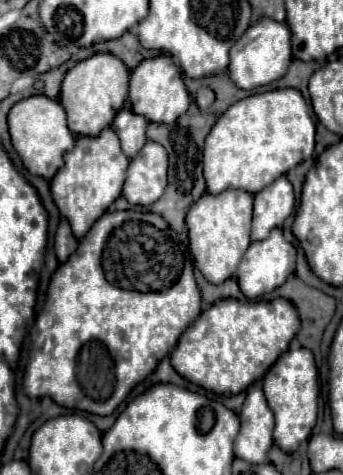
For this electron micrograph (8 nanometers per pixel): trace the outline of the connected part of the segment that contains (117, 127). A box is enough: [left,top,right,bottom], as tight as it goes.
[111,107,147,159]

